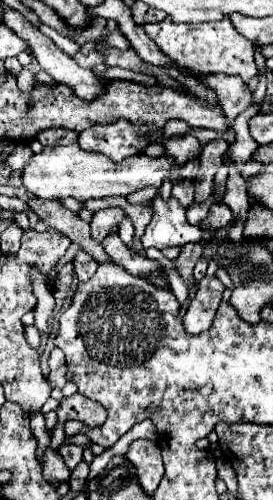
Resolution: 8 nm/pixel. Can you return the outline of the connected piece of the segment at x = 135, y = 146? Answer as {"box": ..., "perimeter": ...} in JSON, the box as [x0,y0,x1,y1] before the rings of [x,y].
{"box":[78,120,164,162],"perimeter":[[[118,120],[116,124],[106,124],[98,128],[88,128],[80,132],[78,144],[84,150],[100,152],[112,158],[114,162],[124,160],[136,152],[144,152],[144,148],[152,142],[164,138],[162,130],[152,132],[152,128],[132,128],[126,120]]]}

